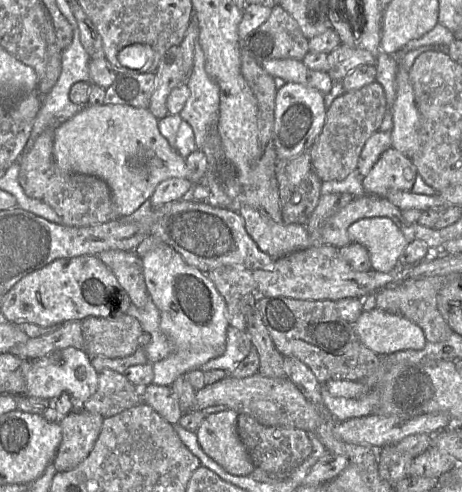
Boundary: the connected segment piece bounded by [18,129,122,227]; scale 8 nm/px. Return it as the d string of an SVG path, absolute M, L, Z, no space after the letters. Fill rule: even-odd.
M54 129L43 131L27 152L18 159L18 182L24 193L49 205L61 219L61 224L87 227L119 219L112 202L111 190L102 179L61 169L53 156Z

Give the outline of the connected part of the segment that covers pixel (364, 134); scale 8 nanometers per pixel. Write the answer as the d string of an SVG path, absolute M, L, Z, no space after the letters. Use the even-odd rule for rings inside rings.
M376 81L357 90L343 91L331 102L323 128L310 148L311 168L322 182L342 180L357 168L365 142L379 130L386 111L385 92Z

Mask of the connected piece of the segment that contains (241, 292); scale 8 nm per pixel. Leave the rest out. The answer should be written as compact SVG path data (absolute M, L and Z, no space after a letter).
M222 266L209 271L207 277L226 302L229 324L246 332L246 322L239 303L244 295L257 293L253 272L236 266Z

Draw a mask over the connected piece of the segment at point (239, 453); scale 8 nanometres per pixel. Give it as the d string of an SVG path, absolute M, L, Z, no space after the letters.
M227 409L207 415L196 431L199 445L233 475L248 476L255 469L237 431L238 412Z

